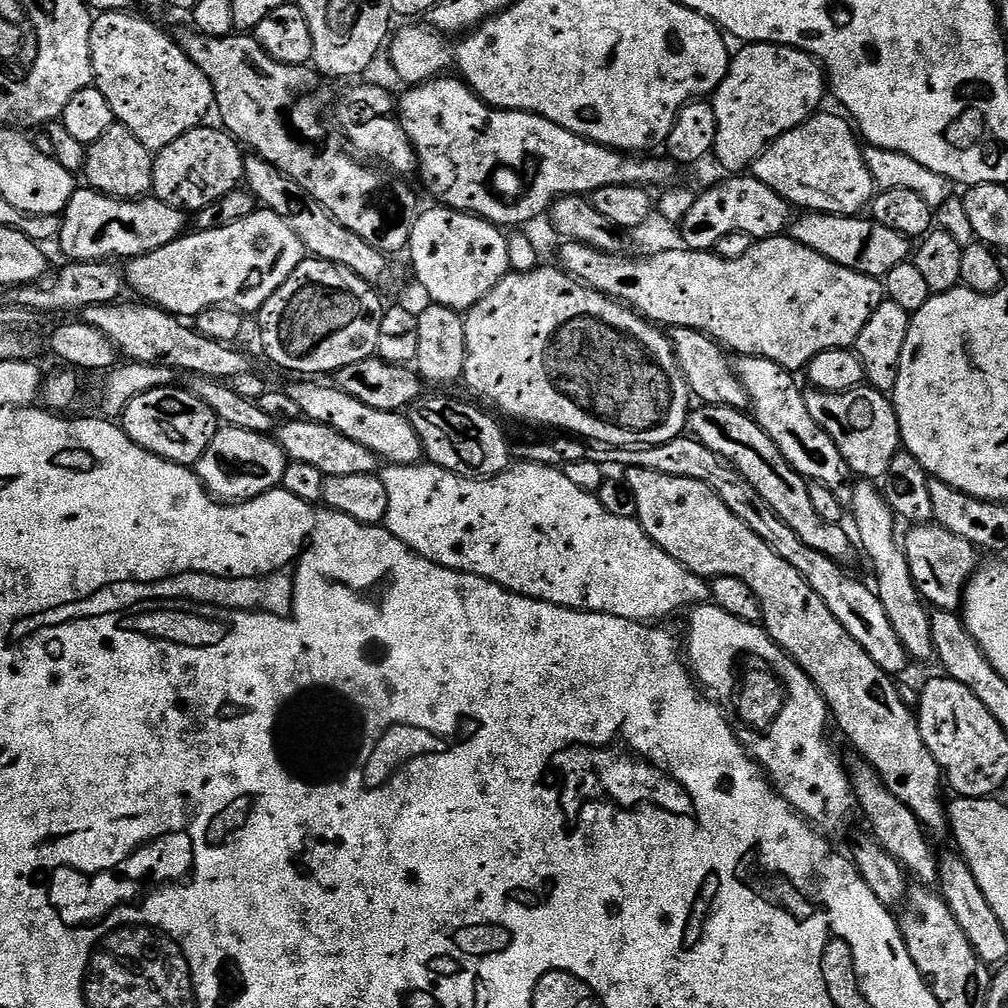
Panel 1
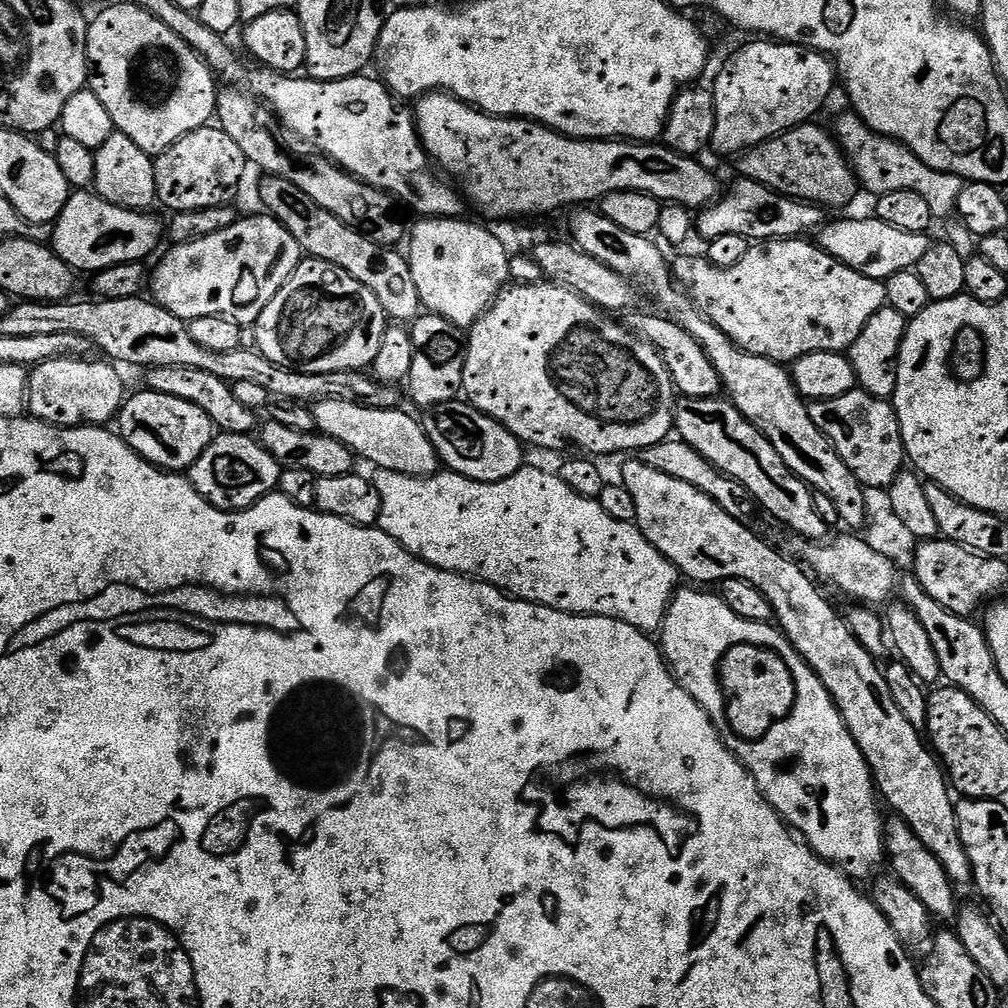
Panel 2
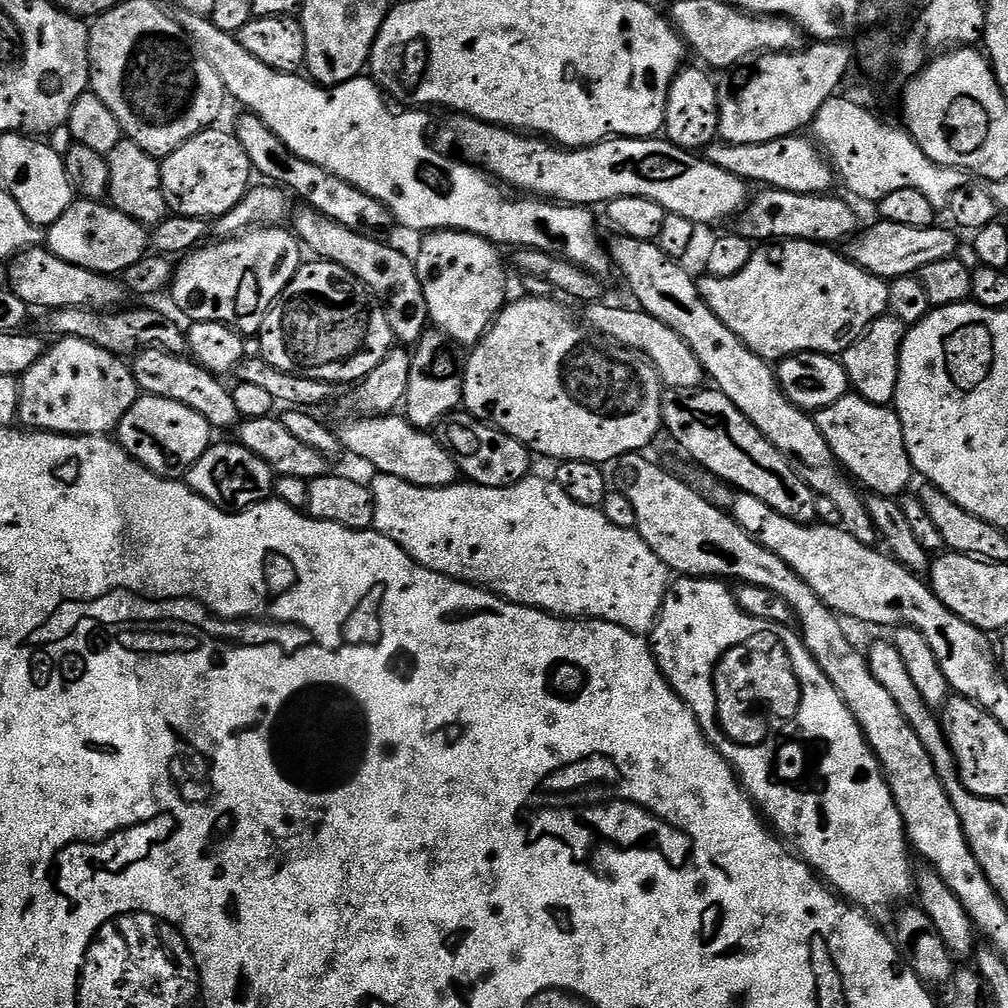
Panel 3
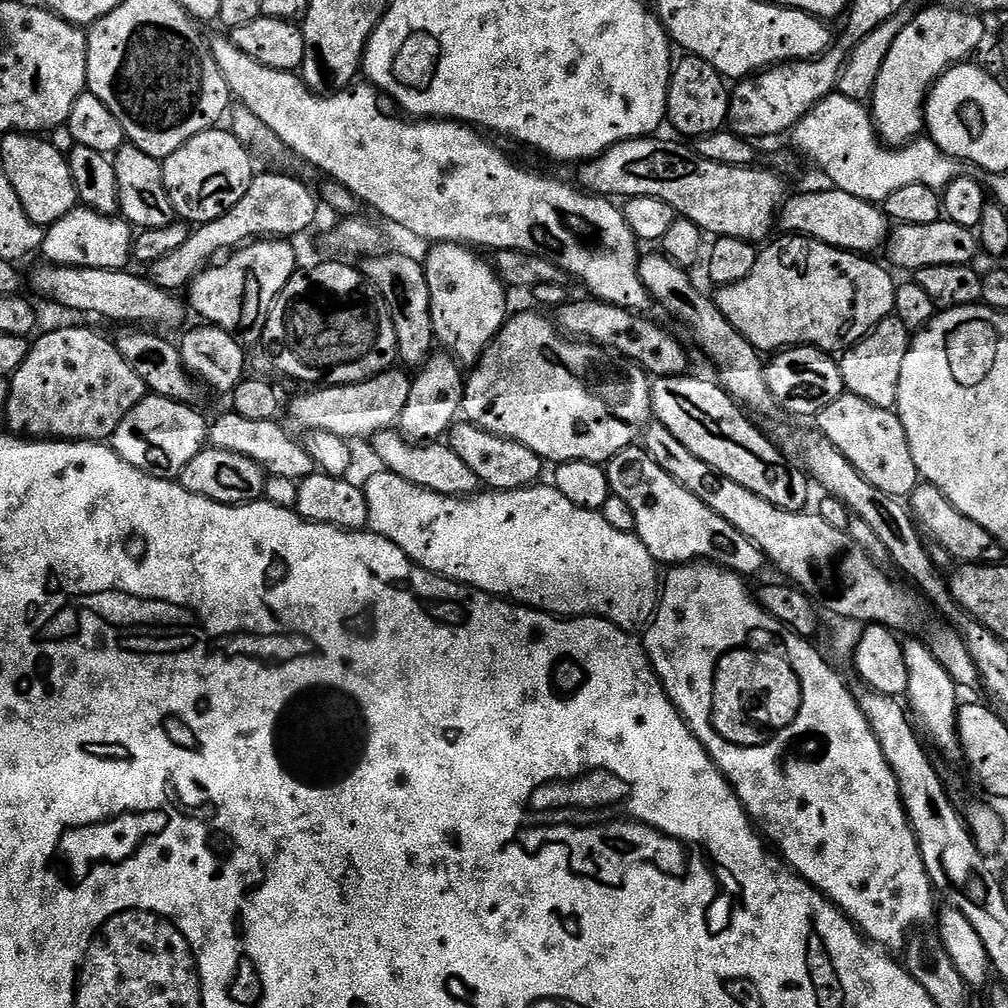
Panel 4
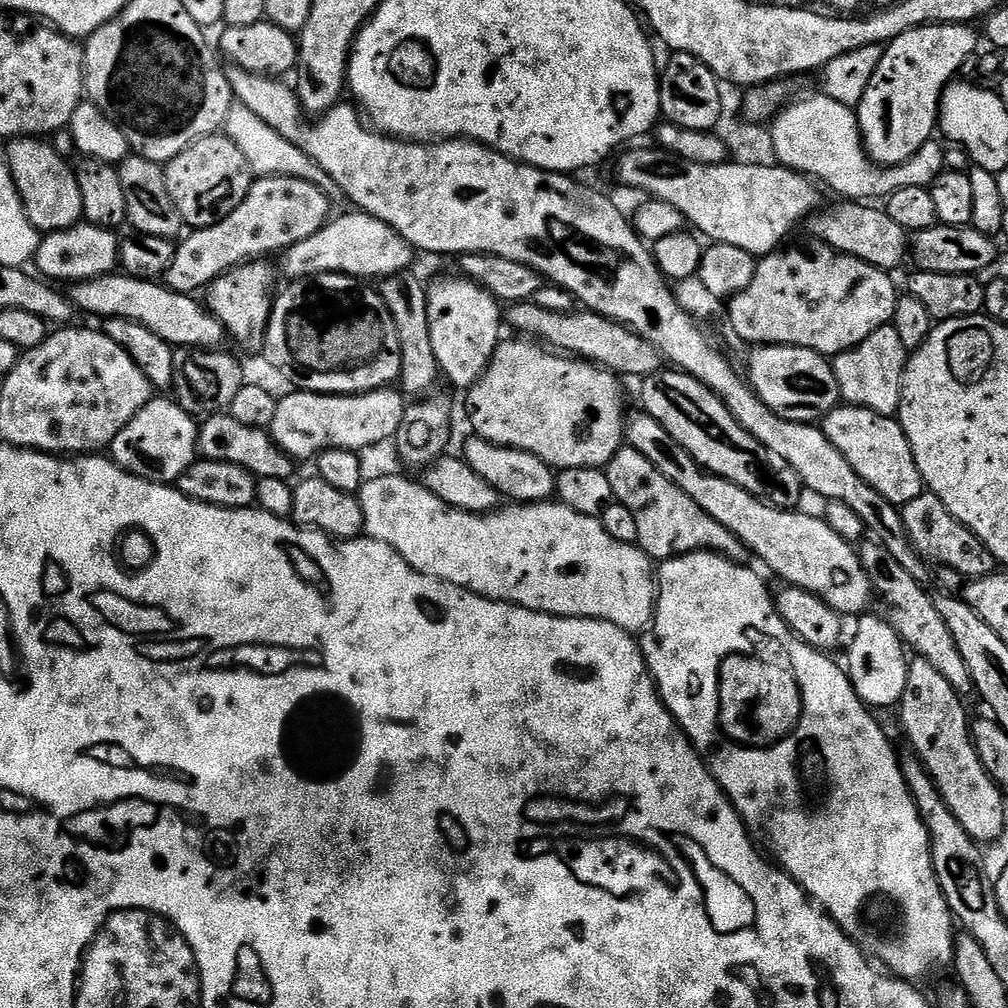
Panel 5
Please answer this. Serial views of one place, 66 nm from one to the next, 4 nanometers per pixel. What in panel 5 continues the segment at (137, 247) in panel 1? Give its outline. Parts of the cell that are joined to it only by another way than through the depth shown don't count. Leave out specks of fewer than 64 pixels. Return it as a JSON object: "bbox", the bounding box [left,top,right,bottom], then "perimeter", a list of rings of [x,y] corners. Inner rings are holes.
{"bbox":[35,222,120,282],"perimeter":[[[87,222],[47,233],[36,248],[35,271],[52,282],[79,282],[115,273],[120,263],[120,240],[116,235],[111,228],[99,228]]]}

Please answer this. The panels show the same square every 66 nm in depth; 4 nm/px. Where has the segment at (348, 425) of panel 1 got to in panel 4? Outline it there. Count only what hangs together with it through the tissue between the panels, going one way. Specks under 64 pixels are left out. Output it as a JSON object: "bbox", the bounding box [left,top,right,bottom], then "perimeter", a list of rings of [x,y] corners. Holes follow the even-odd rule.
{"bbox":[370,430,481,498],"perimeter":[[[389,430],[371,437],[370,444],[387,471],[398,474],[398,478],[406,478],[406,482],[414,482],[414,486],[422,486],[443,496],[465,498],[481,487],[480,479],[476,477],[474,470],[470,470],[470,466],[466,466],[466,462],[462,462],[462,458],[458,458],[458,454],[454,454],[454,450],[447,443],[411,444],[399,431]]]}

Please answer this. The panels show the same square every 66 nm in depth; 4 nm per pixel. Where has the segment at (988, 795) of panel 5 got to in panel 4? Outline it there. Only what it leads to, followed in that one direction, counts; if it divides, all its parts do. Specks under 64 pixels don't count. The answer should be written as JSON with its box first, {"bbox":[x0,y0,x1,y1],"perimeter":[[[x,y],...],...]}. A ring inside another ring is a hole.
{"bbox":[903,638,961,757],"perimeter":[[[908,638],[903,641],[906,682],[908,683],[906,704],[910,709],[911,719],[918,725],[919,731],[923,733],[926,740],[926,735],[928,735],[927,743],[933,749],[936,747],[938,751],[945,752],[948,756],[959,757],[961,755],[960,739],[956,729],[958,685],[950,678],[946,666],[942,666],[942,662],[938,662],[938,658],[934,658],[932,649],[928,647],[927,643],[923,639],[912,639],[916,638]]]}

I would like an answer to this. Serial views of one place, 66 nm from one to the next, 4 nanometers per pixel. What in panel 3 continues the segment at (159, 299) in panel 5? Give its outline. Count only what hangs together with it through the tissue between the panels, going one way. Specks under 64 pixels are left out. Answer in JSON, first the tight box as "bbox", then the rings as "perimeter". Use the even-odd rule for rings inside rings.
{"bbox":[7,246,126,310],"perimeter":[[[37,246],[28,248],[24,252],[17,252],[11,257],[8,268],[7,287],[22,302],[28,304],[29,309],[48,308],[94,308],[97,310],[116,310],[125,303],[126,289],[115,275],[103,272],[91,272],[82,266],[74,266],[70,262],[62,262],[47,247]]]}

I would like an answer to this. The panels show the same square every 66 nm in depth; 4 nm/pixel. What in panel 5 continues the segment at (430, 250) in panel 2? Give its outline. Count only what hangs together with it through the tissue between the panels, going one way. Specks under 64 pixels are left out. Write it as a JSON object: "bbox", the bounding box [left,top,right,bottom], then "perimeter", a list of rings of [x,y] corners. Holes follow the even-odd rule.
{"bbox":[427,274,501,390],"perimeter":[[[459,274],[444,276],[433,284],[429,283],[427,290],[430,343],[434,346],[434,358],[443,379],[448,379],[461,390],[473,388],[488,368],[490,358],[501,342],[501,305],[487,290]]]}

